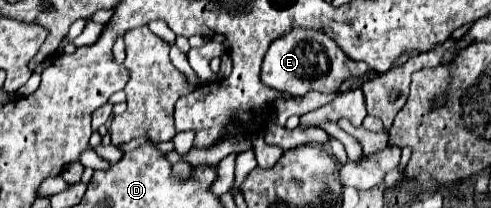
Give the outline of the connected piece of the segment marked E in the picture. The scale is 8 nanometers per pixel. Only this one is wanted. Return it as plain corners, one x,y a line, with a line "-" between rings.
291,30
289,36
277,38
261,64
261,82
273,90
289,92
295,96
305,96
311,90
317,92
339,92
343,82
361,76
367,72
367,64
349,60
333,40
329,40
323,32
317,30

